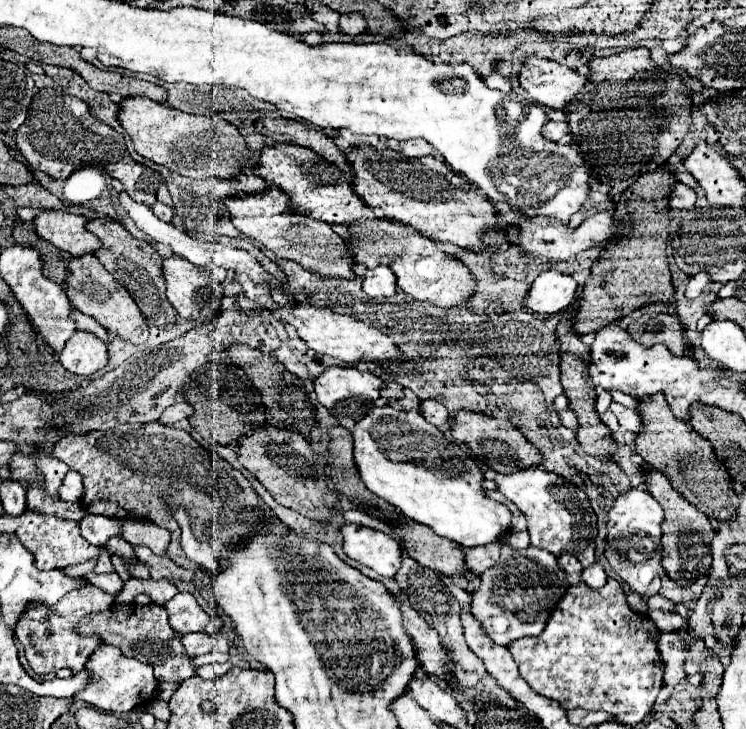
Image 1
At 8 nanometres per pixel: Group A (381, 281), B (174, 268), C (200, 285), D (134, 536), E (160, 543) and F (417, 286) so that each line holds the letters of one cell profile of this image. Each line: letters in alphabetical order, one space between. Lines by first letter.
A
B C
D E
F

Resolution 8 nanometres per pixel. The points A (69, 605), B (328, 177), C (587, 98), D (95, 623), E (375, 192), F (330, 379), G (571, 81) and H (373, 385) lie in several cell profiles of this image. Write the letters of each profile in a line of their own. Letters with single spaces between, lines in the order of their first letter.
A
B
C
D
E
F H
G

